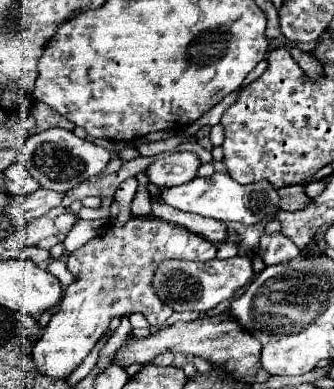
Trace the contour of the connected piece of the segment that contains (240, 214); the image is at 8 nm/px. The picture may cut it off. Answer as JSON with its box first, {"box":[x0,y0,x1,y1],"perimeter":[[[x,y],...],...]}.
{"box":[162,173,280,225],"perimeter":[[[214,173],[210,177],[196,177],[194,181],[188,181],[184,185],[164,189],[162,201],[180,211],[206,215],[206,217],[212,217],[218,221],[226,221],[226,223],[240,221],[244,225],[256,225],[256,223],[264,221],[268,215],[272,215],[272,217],[276,215],[278,205],[280,205],[280,195],[278,195],[278,189],[268,181],[240,185],[240,183],[232,181],[230,175],[226,175],[226,173]]]}

